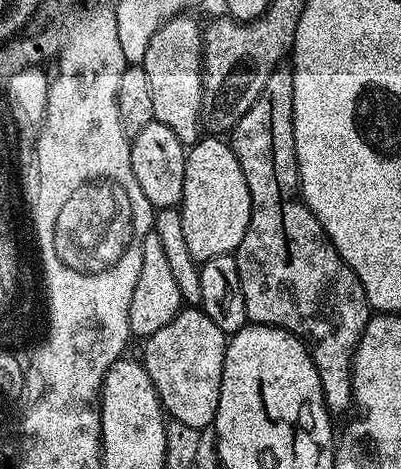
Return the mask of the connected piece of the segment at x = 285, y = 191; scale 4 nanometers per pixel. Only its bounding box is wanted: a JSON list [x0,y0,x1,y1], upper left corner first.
[230,67,370,415]

